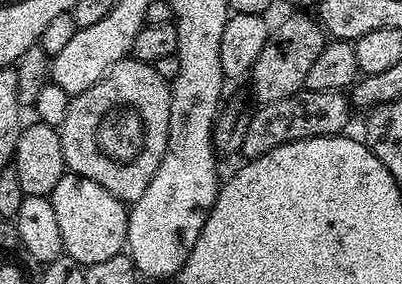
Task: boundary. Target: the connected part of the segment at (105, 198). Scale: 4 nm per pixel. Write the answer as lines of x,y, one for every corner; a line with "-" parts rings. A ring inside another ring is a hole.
66,172
48,197
55,208
65,254
74,258
80,266
88,268
103,264
103,260
111,260
111,256
126,249
129,210
126,203
107,192
103,184
95,184
95,180
87,180
87,176

